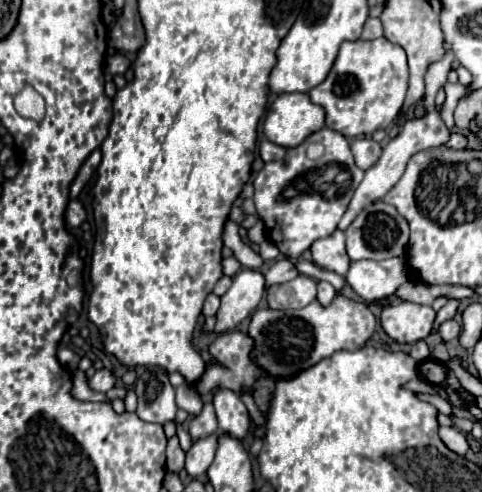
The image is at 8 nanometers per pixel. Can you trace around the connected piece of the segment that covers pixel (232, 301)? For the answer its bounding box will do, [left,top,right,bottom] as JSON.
[215,268,265,332]

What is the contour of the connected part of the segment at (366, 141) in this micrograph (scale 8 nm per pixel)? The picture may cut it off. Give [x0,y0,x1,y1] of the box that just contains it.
[351,138,381,170]

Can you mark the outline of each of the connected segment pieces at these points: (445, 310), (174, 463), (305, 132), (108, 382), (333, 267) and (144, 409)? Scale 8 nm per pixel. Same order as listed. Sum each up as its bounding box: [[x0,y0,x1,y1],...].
[[433,300,459,332],[167,436,185,472],[265,94,325,148],[89,368,115,392],[311,230,351,274],[135,368,175,426]]

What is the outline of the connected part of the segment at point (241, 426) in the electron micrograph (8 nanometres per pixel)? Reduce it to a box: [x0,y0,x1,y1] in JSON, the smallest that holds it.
[213,390,251,440]

